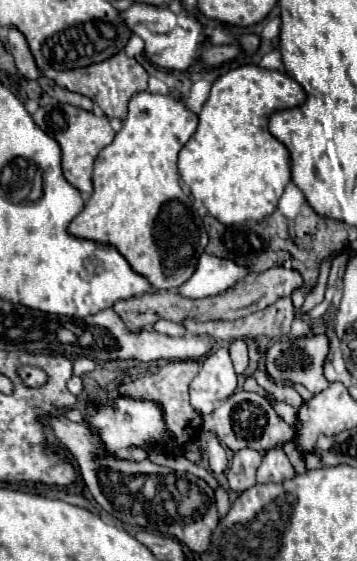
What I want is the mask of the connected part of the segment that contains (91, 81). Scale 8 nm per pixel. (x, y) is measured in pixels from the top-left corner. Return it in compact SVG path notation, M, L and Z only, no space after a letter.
M119 51L117 55L101 61L101 63L93 63L89 67L83 69L71 69L71 71L61 71L55 79L55 83L67 91L75 91L81 93L89 99L97 97L97 107L103 109L103 113L109 119L125 119L127 117L127 103L133 95L147 91L147 71L133 59L127 57L123 51Z

